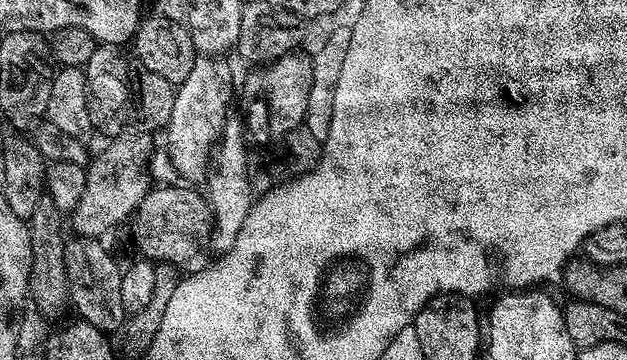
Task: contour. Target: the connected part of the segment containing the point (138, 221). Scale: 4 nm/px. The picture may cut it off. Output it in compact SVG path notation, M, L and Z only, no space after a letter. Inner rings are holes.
M173 184L155 187L145 193L130 222L131 237L146 260L171 265L176 271L190 275L208 264L211 212L204 194L195 190L198 188L179 188L178 184Z

